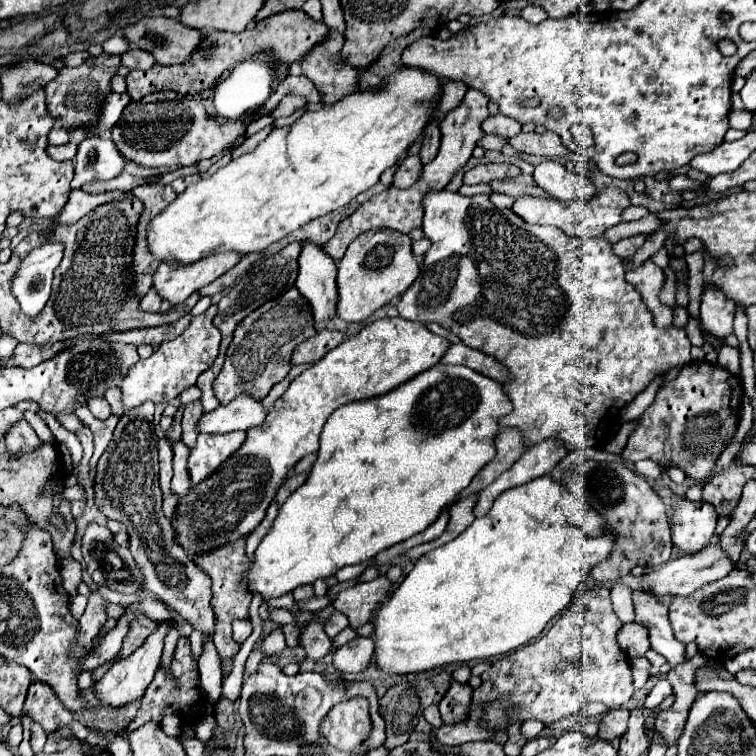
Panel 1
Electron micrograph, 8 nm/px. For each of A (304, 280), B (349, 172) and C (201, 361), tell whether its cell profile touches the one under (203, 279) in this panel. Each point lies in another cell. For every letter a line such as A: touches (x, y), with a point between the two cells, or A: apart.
A: apart
B: touches (199, 259)
C: apart

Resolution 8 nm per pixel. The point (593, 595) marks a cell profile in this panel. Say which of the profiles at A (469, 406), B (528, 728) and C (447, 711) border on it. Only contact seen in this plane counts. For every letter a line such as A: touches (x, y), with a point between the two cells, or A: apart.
A: apart
B: touches (536, 720)
C: touches (471, 699)

